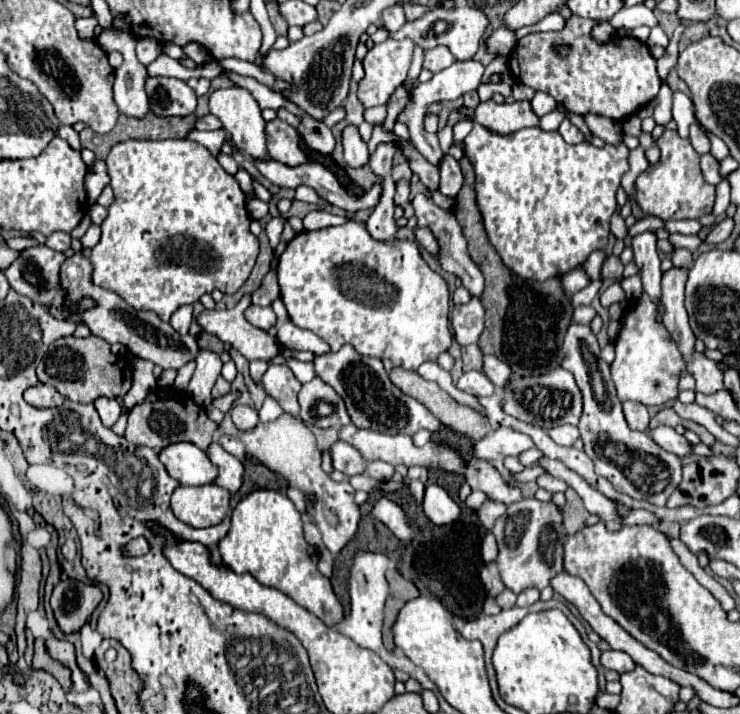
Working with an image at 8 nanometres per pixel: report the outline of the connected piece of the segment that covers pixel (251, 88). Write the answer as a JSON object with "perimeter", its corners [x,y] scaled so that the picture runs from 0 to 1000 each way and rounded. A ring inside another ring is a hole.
{"perimeter":[[[304,99],[304,108],[315,111],[320,119],[331,122],[331,125],[334,125],[334,127],[345,136],[345,141],[350,144],[350,150],[353,150],[353,153],[358,153],[358,150],[364,150],[364,153],[377,153],[377,150],[385,150],[388,155],[393,155],[393,158],[399,158],[399,161],[412,161],[412,155],[409,155],[409,153],[404,153],[396,141],[385,139],[382,133],[372,133],[369,127],[361,127],[361,122],[355,122],[347,111],[339,111],[339,108],[326,108],[326,105],[315,102],[315,99]]]}

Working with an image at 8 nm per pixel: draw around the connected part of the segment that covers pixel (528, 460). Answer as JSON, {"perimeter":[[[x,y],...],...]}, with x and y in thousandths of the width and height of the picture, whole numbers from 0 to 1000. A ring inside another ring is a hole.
{"perimeter":[[[719,627],[704,634],[704,637],[701,637],[701,644],[709,654],[716,654],[723,651],[732,639],[734,636],[731,632],[726,627]]]}

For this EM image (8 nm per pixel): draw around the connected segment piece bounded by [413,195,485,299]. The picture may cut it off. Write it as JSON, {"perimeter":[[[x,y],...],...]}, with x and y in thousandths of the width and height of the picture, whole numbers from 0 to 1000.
{"perimeter":[[[564,273],[564,276],[558,279],[558,290],[561,290],[561,301],[564,301],[564,307],[566,307],[564,315],[566,315],[566,318],[580,318],[580,321],[588,326],[588,332],[591,332],[591,338],[593,338],[593,343],[596,343],[596,366],[593,366],[596,374],[599,374],[601,380],[607,380],[607,382],[623,388],[626,402],[634,405],[636,416],[647,416],[647,419],[650,419],[653,405],[655,405],[655,399],[653,399],[653,382],[647,380],[647,374],[645,374],[645,371],[636,366],[636,360],[631,357],[631,338],[626,335],[626,326],[623,326],[623,318],[620,318],[620,312],[618,312],[615,301],[609,301],[609,296],[604,296],[604,293],[591,290],[577,273]]]}

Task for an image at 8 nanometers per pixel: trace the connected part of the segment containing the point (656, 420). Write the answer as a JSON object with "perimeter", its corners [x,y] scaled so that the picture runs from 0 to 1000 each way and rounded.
{"perimeter":[[[896,570],[882,587],[880,587],[880,595],[877,595],[877,601],[882,601],[882,598],[888,598],[888,595],[904,595],[904,598],[915,598],[915,595],[920,595],[923,590],[920,590],[920,584],[907,573],[907,570]]]}

